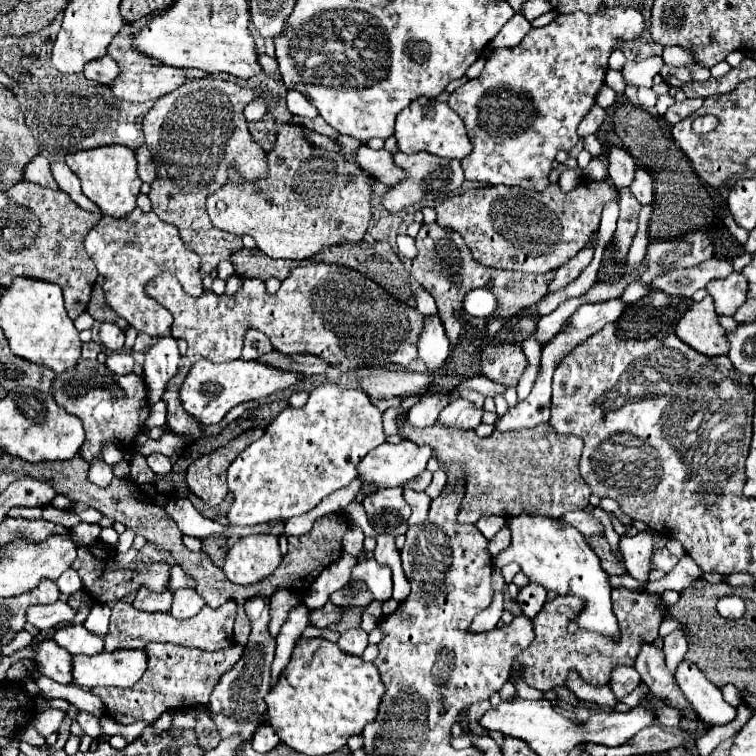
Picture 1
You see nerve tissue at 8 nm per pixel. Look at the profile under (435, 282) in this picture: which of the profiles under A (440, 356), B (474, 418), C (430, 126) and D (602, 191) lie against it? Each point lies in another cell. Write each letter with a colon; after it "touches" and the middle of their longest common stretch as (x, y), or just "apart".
A: touches (444, 331)
B: apart
C: apart
D: touches (484, 264)

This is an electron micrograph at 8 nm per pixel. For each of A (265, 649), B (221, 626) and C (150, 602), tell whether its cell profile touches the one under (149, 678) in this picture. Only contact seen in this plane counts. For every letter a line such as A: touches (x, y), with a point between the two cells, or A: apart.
A: touches (223, 674)
B: touches (189, 646)
C: apart

